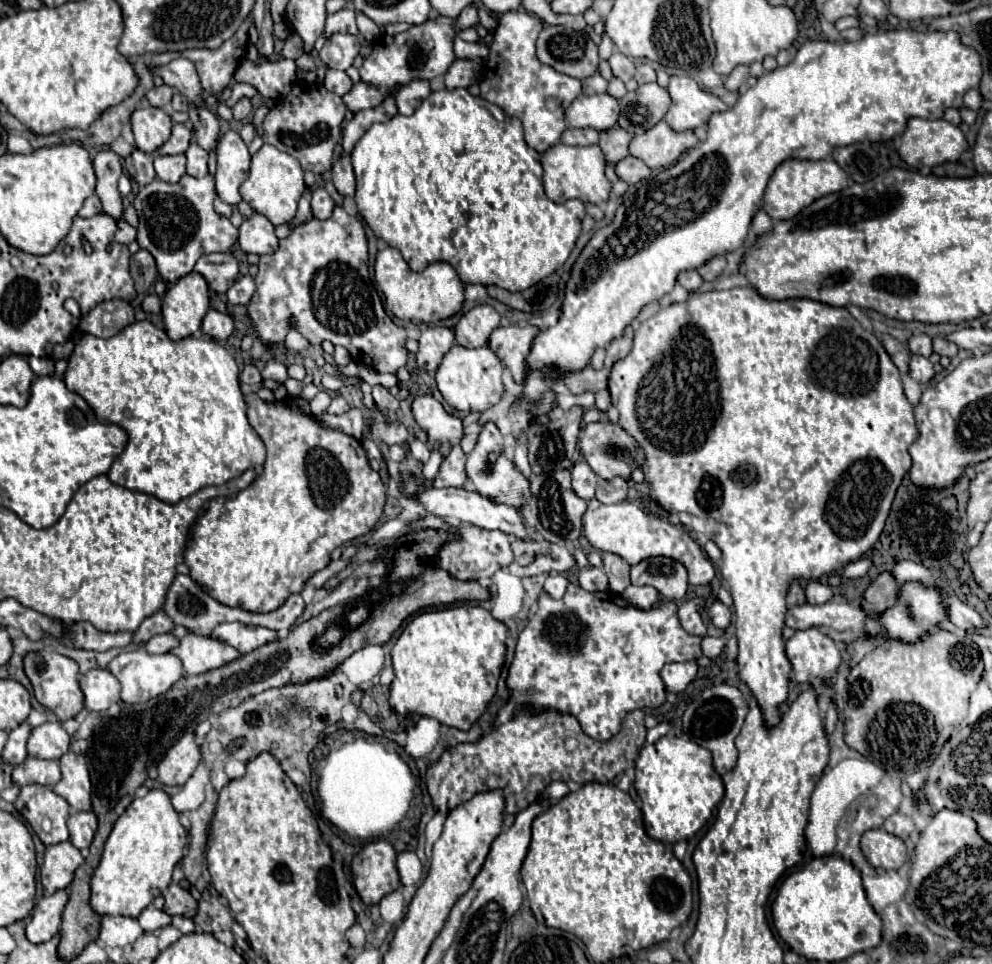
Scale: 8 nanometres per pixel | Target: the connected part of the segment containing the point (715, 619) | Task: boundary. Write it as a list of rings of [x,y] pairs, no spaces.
[[[715,600],[715,602],[711,604],[711,608],[709,608],[709,618],[711,618],[711,622],[713,622],[717,628],[725,630],[725,628],[729,626],[729,622],[731,622],[731,610],[729,610],[723,602]]]

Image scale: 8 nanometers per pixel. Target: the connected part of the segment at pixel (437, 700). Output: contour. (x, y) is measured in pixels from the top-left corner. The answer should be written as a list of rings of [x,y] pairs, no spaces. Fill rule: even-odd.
[[[475,604],[417,614],[397,638],[391,656],[395,680],[389,704],[399,714],[421,714],[469,730],[495,694],[505,660],[507,626]]]

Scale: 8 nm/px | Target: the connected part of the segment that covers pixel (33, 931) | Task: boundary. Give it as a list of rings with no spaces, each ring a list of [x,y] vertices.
[[[57,890],[51,896],[45,896],[31,912],[27,924],[27,940],[33,944],[49,942],[61,930],[61,914],[67,904],[65,890]]]

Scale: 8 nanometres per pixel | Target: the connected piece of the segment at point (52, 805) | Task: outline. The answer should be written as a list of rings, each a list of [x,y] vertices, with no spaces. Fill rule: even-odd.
[[[23,786],[15,800],[15,808],[31,824],[33,832],[45,846],[69,840],[69,804],[49,786]]]

